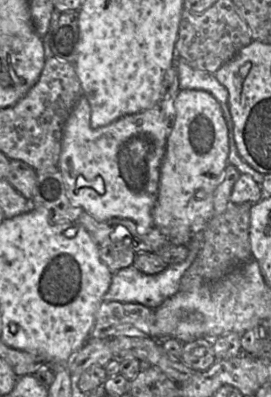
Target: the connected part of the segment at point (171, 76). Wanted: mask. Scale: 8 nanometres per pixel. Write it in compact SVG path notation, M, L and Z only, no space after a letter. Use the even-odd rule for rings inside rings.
M175 60L175 65L166 71L158 100L151 108L97 129L90 126L91 108L87 98L80 96L63 130L58 165L72 206L82 208L98 221L122 218L132 220L138 227L155 227L152 211L158 197L167 139L173 127L173 102L180 90Z

